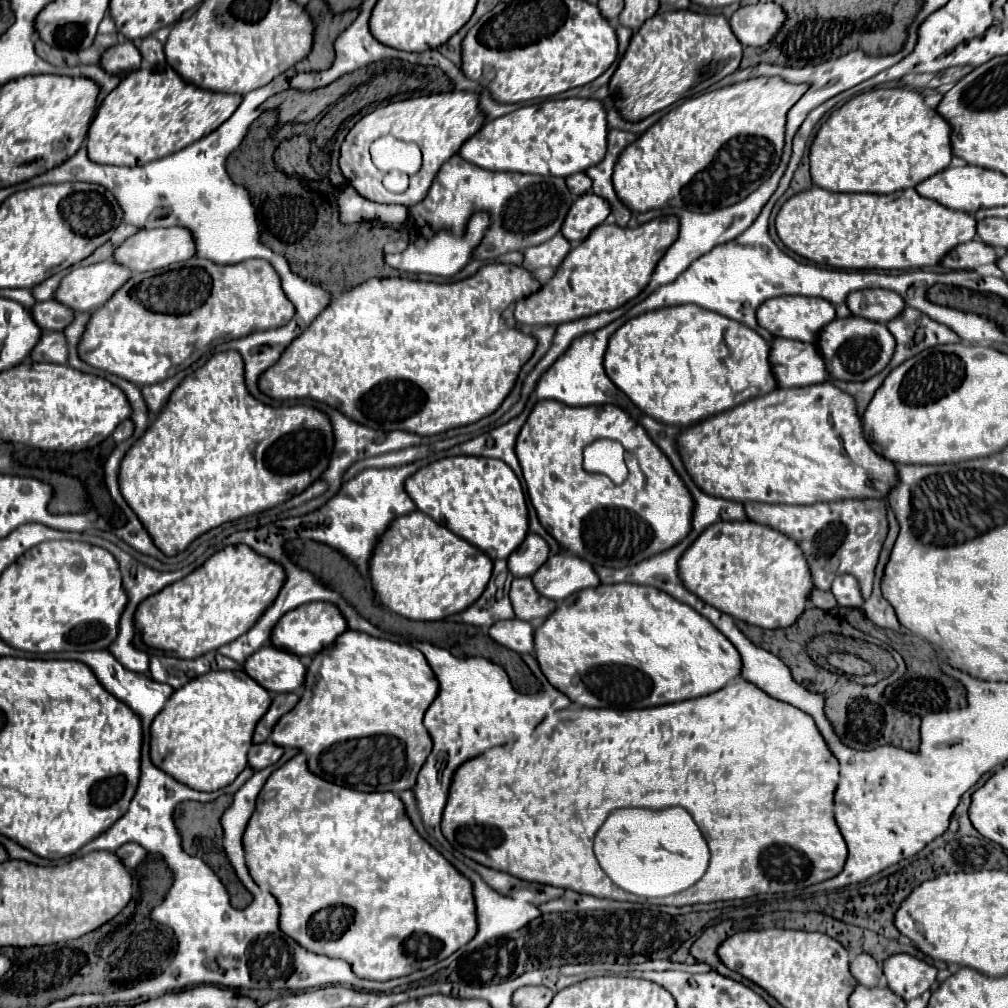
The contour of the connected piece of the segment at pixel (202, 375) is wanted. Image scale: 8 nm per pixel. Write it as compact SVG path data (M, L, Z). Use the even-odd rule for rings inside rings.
M228 350L212 356L202 368L188 374L170 394L152 426L122 458L118 472L120 492L150 532L154 546L166 556L174 556L210 528L280 506L306 490L326 470L332 446L332 424L324 412L300 404L282 408L260 404L244 386L242 356Z

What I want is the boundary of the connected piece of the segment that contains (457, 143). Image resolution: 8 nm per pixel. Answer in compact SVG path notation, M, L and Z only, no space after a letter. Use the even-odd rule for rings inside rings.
M448 92L448 94L434 94L434 96L392 102L388 106L376 108L374 112L370 112L368 116L364 116L362 120L358 120L354 124L354 128L348 132L346 140L342 142L340 170L342 170L344 178L348 180L348 184L360 196L364 196L372 202L414 206L426 196L440 166L450 156L454 156L460 150L460 146L482 128L482 124L484 124L484 114L478 110L476 92ZM384 134L392 134L400 140L410 140L410 142L418 144L420 152L422 152L422 168L414 176L410 176L410 188L402 194L394 194L384 188L384 184L382 184L384 174L374 168L370 154L368 154L370 144Z

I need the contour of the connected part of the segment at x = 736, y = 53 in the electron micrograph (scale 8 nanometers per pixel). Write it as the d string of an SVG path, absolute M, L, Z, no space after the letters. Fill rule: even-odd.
M690 10L660 12L646 20L646 24L642 24L642 28L632 36L624 58L620 60L616 72L610 78L610 96L624 120L640 122L658 110L664 110L684 98L704 92L708 86L720 82L724 76L734 72L740 66L740 60L742 44L730 30L730 24L724 16L696 14Z

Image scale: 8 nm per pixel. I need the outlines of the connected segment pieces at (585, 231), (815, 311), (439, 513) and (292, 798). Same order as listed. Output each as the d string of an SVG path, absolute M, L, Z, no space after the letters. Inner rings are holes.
M586 192L572 204L566 224L562 224L562 236L566 236L570 242L582 242L598 224L606 220L608 214L610 206L606 200L594 192Z
M782 296L782 298L770 298L766 300L758 312L758 324L766 328L772 336L782 336L790 340L800 340L800 342L814 342L818 338L818 332L834 320L834 306L828 300L822 298L804 298L804 296Z
M480 456L442 458L408 476L404 490L420 512L486 552L492 560L508 558L528 534L528 510L522 486L512 468L502 460Z
M296 754L294 758L290 758L286 764L282 764L280 768L276 768L270 774L266 784L262 786L262 792L258 794L256 810L250 816L250 822L244 830L242 844L244 844L246 866L248 866L252 880L262 890L270 892L280 904L280 918L278 918L280 930L284 934L288 934L292 940L296 940L302 948L308 948L314 954L326 954L330 958L346 960L352 966L352 972L358 978L384 982L384 980L392 980L392 978L412 974L416 970L428 968L428 966L448 958L458 948L468 944L476 934L476 912L474 912L472 884L442 854L438 854L428 842L424 842L418 836L418 832L414 830L414 826L410 824L410 820L404 812L402 800L392 792L370 792L370 794L366 794L366 792L356 792L356 790L350 790L350 788L330 784L330 782L326 782L318 776L312 776L312 772L308 772L304 754Z

